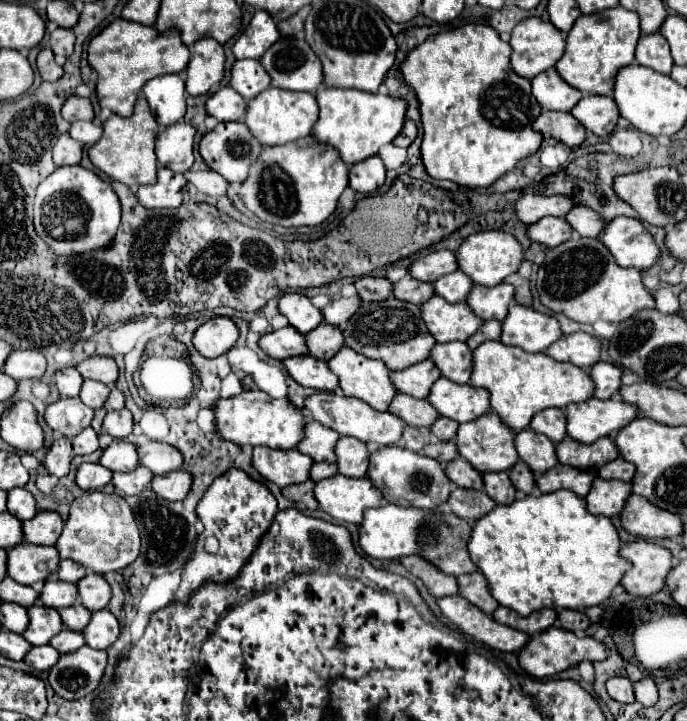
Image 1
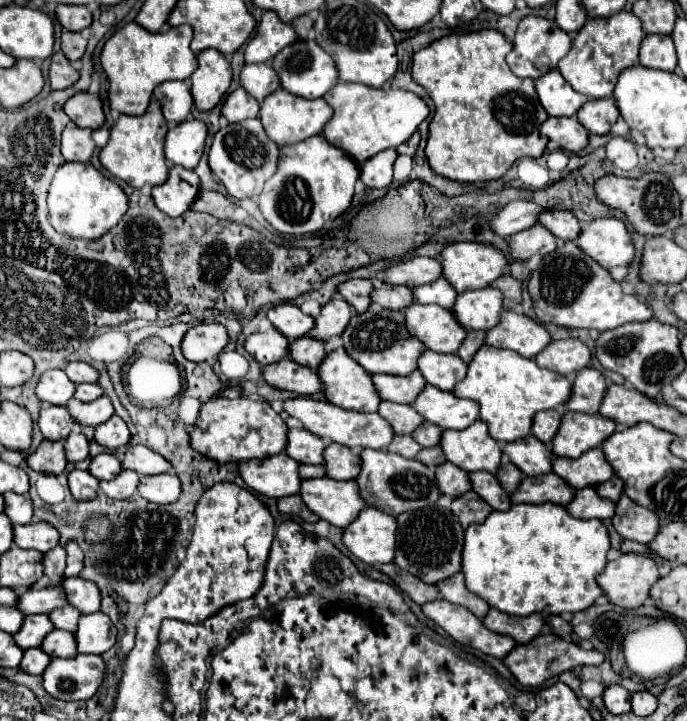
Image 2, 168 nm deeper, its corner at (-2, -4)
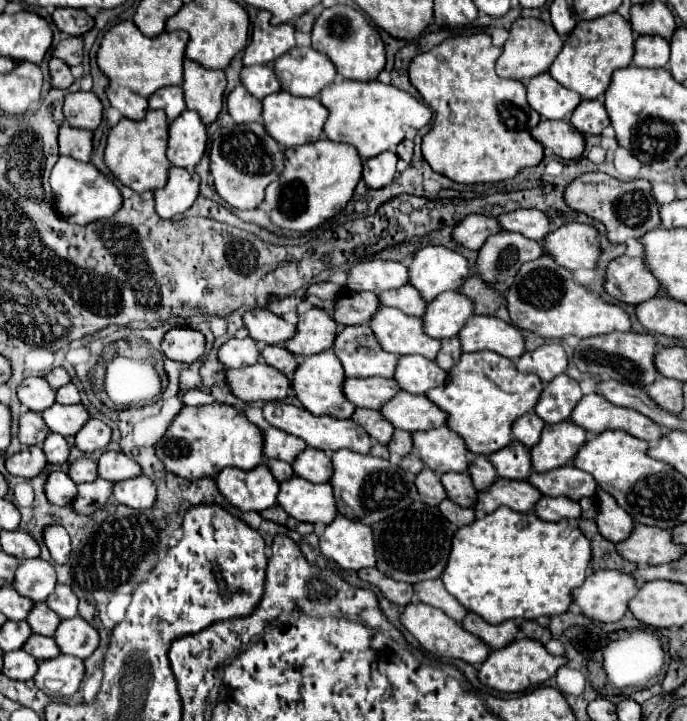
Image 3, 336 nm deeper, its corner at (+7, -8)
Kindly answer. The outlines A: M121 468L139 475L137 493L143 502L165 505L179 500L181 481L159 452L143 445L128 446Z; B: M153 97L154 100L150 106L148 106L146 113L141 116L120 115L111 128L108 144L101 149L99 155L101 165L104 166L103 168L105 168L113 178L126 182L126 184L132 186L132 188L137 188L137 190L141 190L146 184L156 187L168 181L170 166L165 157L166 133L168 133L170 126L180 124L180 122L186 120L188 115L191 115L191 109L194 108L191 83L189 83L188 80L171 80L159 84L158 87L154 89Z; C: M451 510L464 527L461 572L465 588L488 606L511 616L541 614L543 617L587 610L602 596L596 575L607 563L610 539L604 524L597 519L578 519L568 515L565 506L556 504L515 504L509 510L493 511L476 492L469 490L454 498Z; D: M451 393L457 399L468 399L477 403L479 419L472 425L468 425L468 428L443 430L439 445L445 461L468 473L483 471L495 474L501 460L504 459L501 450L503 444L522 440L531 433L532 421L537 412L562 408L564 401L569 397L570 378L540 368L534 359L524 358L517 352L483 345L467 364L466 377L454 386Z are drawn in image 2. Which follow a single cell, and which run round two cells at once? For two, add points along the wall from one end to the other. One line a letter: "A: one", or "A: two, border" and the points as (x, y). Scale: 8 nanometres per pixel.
A: two, border (171, 470), (152, 475), (139, 475)
B: two, border (154, 100), (160, 105), (163, 118), (169, 126)
C: two, border (492, 510), (482, 521), (470, 523), (465, 529)
D: two, border (478, 419), (487, 427), (488, 434), (501, 446)

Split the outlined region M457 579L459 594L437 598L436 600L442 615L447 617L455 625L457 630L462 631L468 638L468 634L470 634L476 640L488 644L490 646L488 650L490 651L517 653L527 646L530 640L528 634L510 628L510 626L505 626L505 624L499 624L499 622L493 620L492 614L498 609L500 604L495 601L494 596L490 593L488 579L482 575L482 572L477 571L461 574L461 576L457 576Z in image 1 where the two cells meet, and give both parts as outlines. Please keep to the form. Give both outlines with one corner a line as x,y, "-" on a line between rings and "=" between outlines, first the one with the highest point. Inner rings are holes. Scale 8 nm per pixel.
471,572
457,576
459,596
464,597
466,601
478,607
479,611
487,612
492,615
498,609
500,604
495,601
490,593
488,579
482,575
482,572
=
445,596
437,598
437,604
444,617
447,617
457,630
469,638
474,636
476,640
490,646
488,650
503,653
517,653
527,646
530,636
505,624
499,624
493,620
492,615
479,611
478,607
464,597

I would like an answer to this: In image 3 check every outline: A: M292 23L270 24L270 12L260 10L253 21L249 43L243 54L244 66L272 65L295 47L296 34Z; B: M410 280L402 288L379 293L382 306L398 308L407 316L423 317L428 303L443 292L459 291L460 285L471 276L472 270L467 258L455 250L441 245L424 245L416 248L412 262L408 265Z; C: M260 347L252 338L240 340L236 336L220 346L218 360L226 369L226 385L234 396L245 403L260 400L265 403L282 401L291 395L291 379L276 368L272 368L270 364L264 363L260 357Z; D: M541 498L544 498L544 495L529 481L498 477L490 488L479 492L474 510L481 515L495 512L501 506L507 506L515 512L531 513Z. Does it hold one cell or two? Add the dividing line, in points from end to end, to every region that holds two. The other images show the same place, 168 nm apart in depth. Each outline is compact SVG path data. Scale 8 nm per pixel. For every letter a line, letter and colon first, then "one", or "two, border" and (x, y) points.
A: one
B: two, border (407, 283), (418, 292), (427, 303)
C: two, border (260, 357), (255, 363), (248, 366), (226, 369)
D: one

